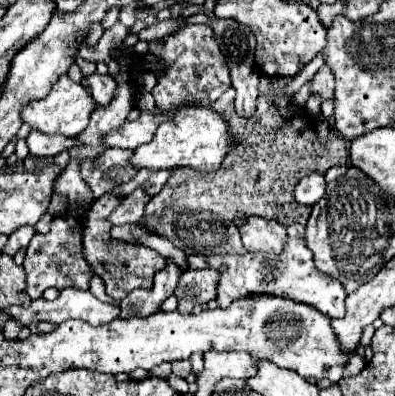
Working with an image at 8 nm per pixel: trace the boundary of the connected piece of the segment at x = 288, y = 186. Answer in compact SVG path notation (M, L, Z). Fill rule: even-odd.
M284 77L272 79L274 91L258 97L256 113L250 119L236 115L234 109L220 111L232 121L232 133L240 133L236 149L228 153L222 167L216 173L200 173L188 167L174 169L164 189L154 195L144 211L144 227L164 235L184 253L234 253L244 255L240 233L230 235L230 223L236 213L262 215L266 219L282 221L284 225L302 223L306 225L312 207L300 205L294 199L294 187L298 181L314 171L326 173L334 165L346 165L348 146L344 137L330 137L326 145L314 143L316 119L298 107L294 99L280 97Z

